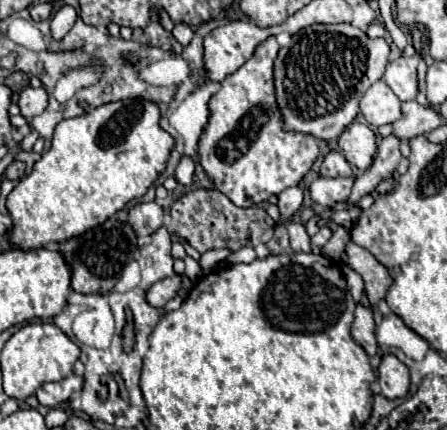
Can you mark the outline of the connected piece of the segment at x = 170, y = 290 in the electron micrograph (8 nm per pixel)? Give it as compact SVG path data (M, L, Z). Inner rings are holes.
M173 275L173 277L167 277L167 279L161 279L157 281L149 293L147 293L147 301L149 305L153 307L163 307L169 299L173 299L177 295L177 289L181 287L181 275Z

